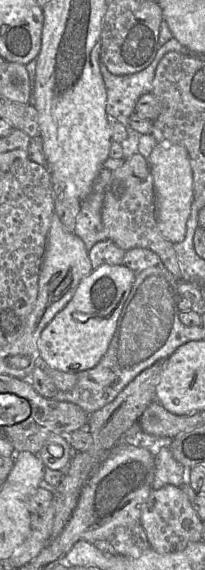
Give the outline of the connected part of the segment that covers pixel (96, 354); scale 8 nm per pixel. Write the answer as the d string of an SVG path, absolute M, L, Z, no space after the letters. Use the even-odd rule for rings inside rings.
M102 265L93 269L79 282L73 297L42 330L38 339L40 361L45 368L77 374L95 367L106 353L115 333L122 306L135 279L136 273L124 265ZM80 312L90 316L86 321L75 320L73 314Z

